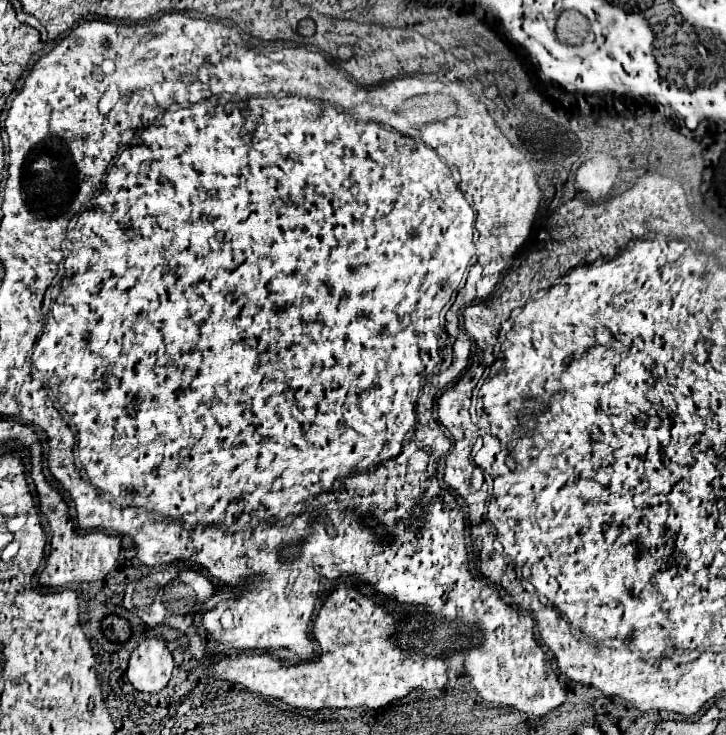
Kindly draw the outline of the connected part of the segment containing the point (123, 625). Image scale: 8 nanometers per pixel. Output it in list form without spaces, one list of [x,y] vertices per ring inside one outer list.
[[[109,614],[103,618],[101,622],[101,628],[103,628],[103,634],[107,640],[111,642],[125,642],[129,636],[131,636],[131,626],[125,618],[119,618],[115,614]]]

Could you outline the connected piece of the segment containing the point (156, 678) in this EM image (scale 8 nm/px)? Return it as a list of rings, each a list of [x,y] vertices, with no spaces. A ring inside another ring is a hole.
[[[161,636],[145,638],[129,658],[127,678],[139,692],[159,692],[173,672],[173,658]]]

